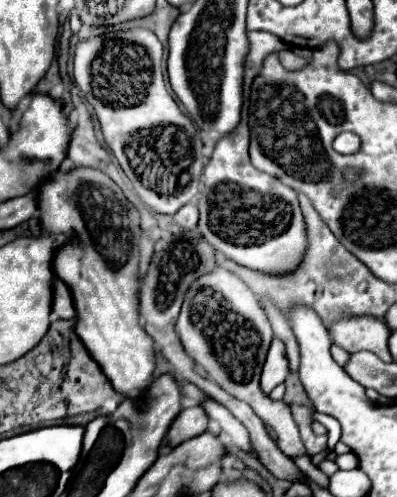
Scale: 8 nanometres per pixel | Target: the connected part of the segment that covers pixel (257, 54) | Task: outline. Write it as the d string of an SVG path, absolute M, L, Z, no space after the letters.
M248 31L248 55L246 55L246 63L244 63L244 87L248 89L252 79L258 75L262 61L268 53L272 51L282 51L288 49L288 45L284 45L284 41L280 41L280 37L266 33L266 31Z

